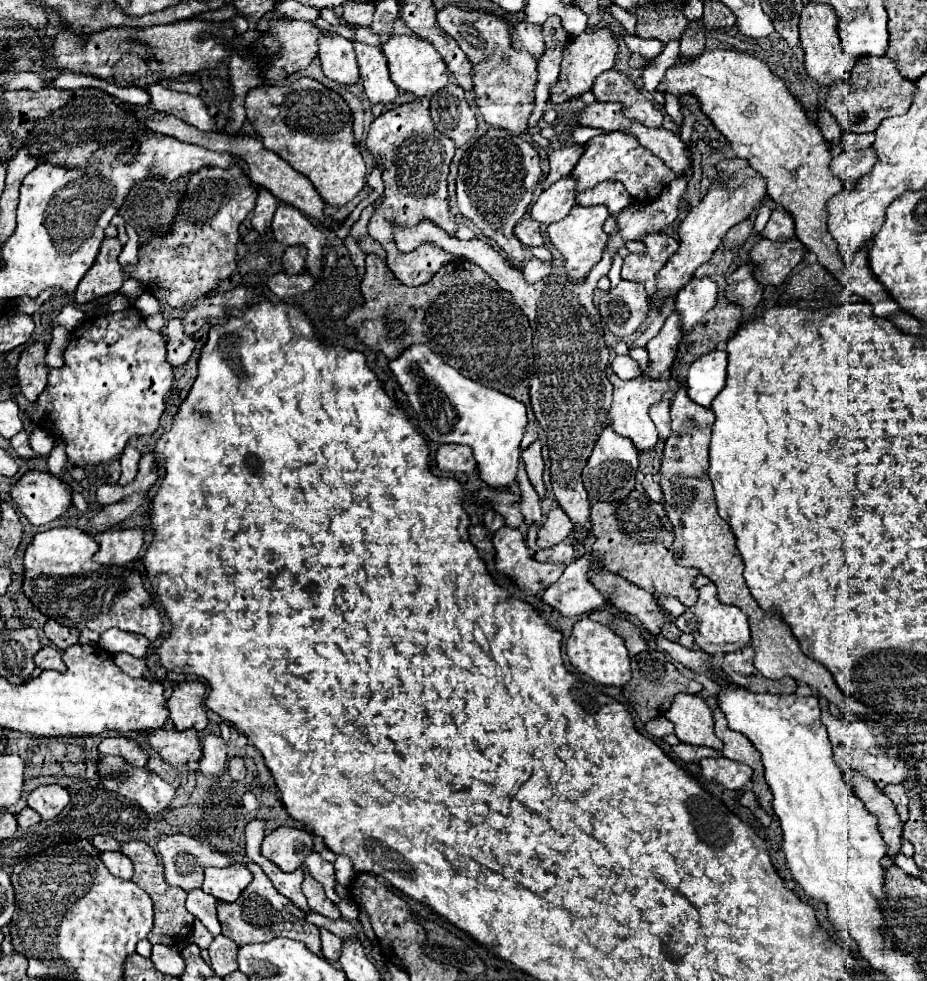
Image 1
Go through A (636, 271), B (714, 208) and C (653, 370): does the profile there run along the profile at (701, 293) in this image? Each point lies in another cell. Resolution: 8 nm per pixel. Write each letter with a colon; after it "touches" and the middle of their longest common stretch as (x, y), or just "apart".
A: apart
B: touches (684, 285)
C: touches (679, 322)

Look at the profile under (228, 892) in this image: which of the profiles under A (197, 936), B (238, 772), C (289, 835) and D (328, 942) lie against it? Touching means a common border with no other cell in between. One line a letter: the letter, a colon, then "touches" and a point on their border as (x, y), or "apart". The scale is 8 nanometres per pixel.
A: apart
B: apart
C: apart
D: apart

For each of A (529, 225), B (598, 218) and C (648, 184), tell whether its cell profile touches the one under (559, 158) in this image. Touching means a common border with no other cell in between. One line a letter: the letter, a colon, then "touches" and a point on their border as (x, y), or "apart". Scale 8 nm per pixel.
A: apart
B: apart
C: touches (577, 160)

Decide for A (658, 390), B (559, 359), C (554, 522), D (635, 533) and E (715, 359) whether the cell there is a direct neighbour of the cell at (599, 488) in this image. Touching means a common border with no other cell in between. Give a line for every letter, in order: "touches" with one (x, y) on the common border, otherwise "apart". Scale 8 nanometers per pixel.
A: touches (623, 436)
B: touches (585, 464)
C: apart
D: touches (616, 501)
E: apart

